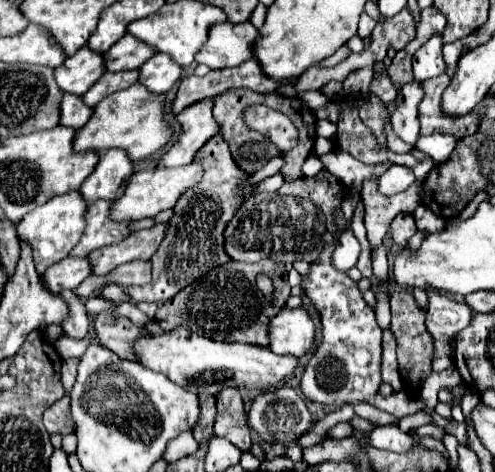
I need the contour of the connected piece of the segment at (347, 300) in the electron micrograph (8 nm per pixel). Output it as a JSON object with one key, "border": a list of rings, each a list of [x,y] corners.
{"border":[[[333,247],[311,265],[311,273],[307,279],[301,279],[301,275],[293,268],[288,274],[288,282],[291,287],[303,285],[311,301],[317,305],[321,313],[321,323],[323,323],[323,341],[315,355],[311,357],[309,365],[305,367],[303,379],[301,379],[301,389],[305,399],[317,401],[317,403],[359,403],[367,401],[373,407],[387,411],[395,415],[397,419],[411,415],[415,411],[427,411],[433,415],[433,423],[443,427],[447,433],[455,435],[461,445],[467,445],[467,435],[465,435],[465,423],[449,423],[443,417],[435,413],[435,409],[427,409],[421,399],[411,399],[405,393],[393,393],[391,397],[381,397],[377,395],[381,377],[379,377],[379,361],[381,361],[381,327],[375,321],[375,311],[365,303],[357,283],[337,271],[331,265],[331,253]]]}

